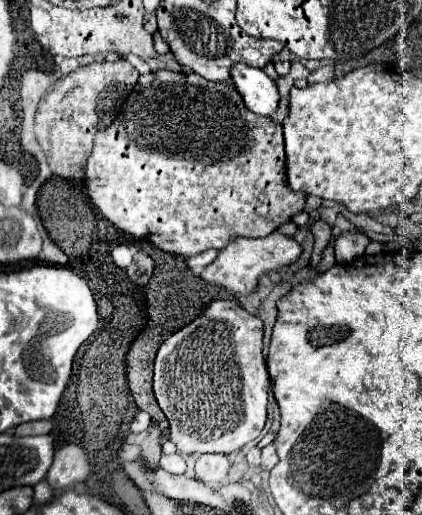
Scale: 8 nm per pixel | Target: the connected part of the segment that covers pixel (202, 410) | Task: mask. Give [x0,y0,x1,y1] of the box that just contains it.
[154,300,270,454]

